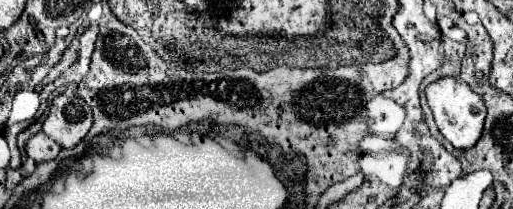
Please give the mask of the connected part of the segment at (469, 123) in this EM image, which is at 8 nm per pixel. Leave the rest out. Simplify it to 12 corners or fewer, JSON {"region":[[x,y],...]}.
{"region":[[463,80],[425,88],[443,138],[457,150],[475,146],[487,114]]}

